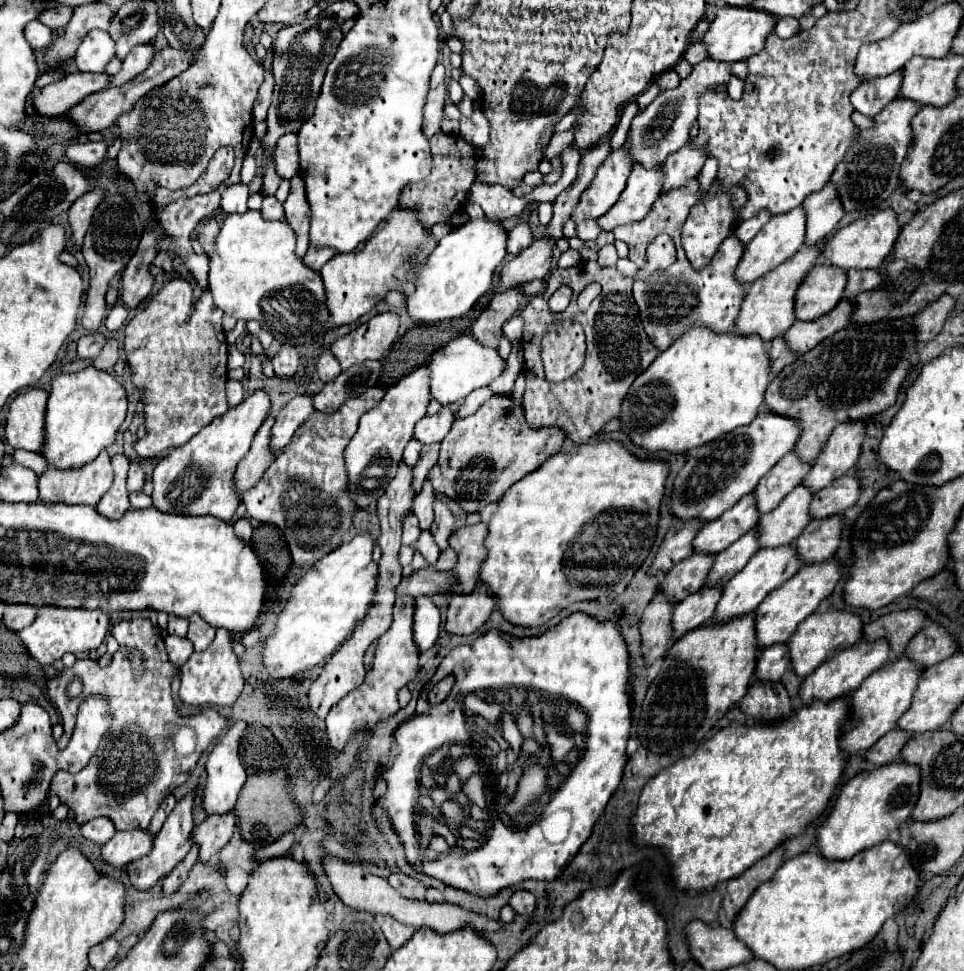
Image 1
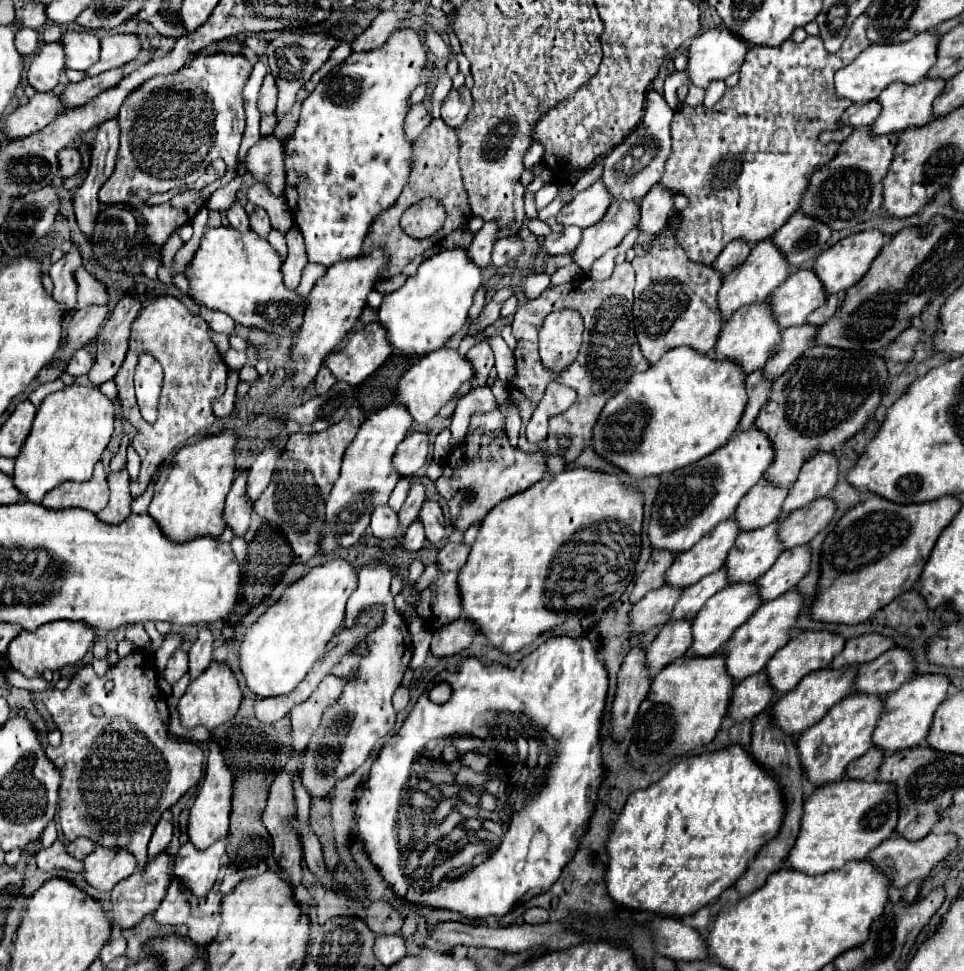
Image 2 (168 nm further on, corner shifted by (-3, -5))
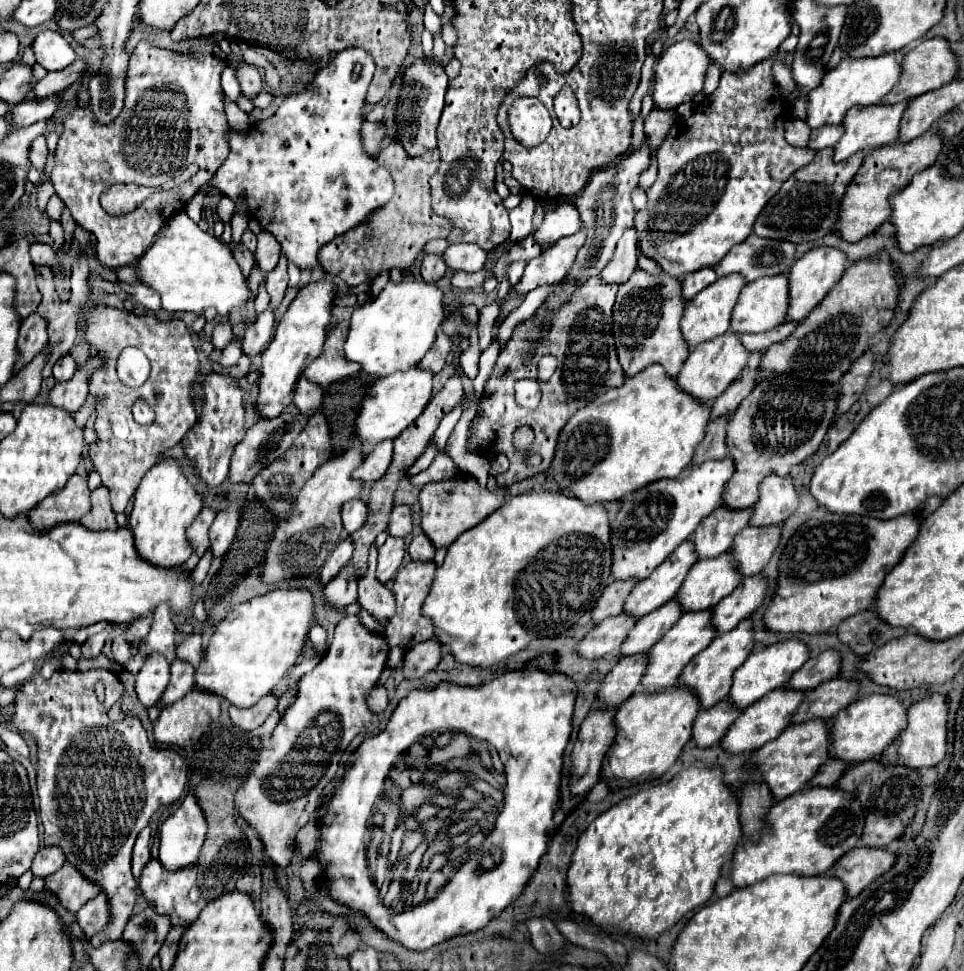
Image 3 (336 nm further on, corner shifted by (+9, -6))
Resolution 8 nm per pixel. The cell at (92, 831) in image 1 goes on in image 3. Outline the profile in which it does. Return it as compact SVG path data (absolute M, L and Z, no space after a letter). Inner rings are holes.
M42 847L34 861L32 861L32 867L30 871L34 873L34 877L46 877L54 871L58 871L64 863L64 853L60 851L60 847Z

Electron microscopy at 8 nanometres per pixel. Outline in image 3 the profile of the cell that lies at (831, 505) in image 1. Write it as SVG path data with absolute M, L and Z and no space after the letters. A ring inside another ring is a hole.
M746 527L732 541L730 553L738 565L742 577L752 577L760 573L770 561L774 549L780 541L780 527Z

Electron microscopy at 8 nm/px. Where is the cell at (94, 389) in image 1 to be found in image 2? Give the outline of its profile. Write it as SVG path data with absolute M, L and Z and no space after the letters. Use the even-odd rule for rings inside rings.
M72 384L46 396L36 412L32 432L16 456L12 474L16 488L30 502L42 502L48 490L66 480L88 480L114 434L114 410L114 402L94 384Z

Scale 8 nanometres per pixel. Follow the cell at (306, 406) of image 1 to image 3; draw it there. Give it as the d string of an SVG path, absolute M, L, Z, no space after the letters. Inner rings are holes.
M230 505L228 509L220 511L212 523L212 531L210 531L210 547L208 551L212 553L214 559L224 557L226 551L232 545L232 539L236 535L238 529L238 521L240 521L240 507L238 505Z

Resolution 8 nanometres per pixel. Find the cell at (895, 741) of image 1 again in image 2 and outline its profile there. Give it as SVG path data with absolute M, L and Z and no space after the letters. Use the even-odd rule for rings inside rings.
M872 746L864 756L860 756L860 760L848 764L846 774L858 780L872 780L878 776L878 768L882 762L884 762L884 750L880 750L878 746Z

